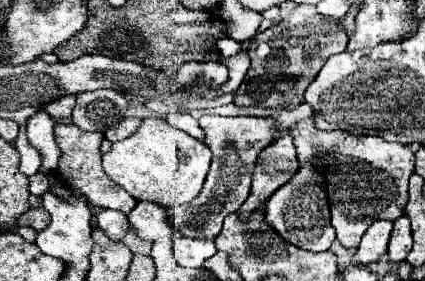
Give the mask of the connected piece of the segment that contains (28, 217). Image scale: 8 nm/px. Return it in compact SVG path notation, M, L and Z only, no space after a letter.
M30 208L30 210L26 210L26 212L16 220L16 226L18 226L18 228L20 228L20 226L30 226L30 228L34 228L36 232L44 230L48 224L50 224L50 220L48 220L44 208Z

